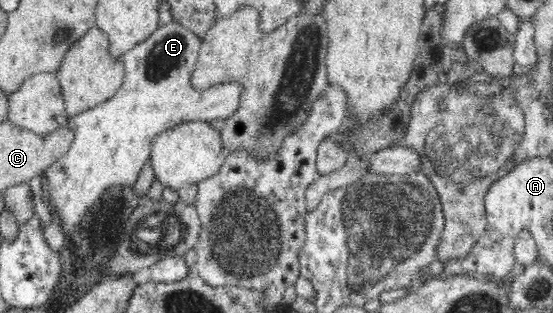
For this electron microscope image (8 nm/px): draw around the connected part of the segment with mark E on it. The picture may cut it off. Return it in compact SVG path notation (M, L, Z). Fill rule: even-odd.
M176 20L161 27L157 26L151 35L121 56L124 62L123 81L115 95L68 118L68 123L73 126L73 141L66 154L44 173L49 186L50 201L54 212L61 218L61 227L66 237L71 237L71 229L79 223L85 209L98 200L97 197L101 197L111 187L116 187L119 193L122 187L134 185L141 167L150 158L153 138L160 131L186 121L225 120L237 113L241 93L244 91L243 82L229 80L204 88L193 86L191 75L199 59L201 43L199 34Z

